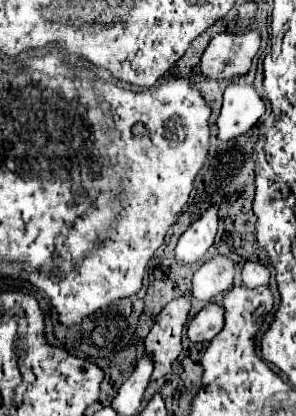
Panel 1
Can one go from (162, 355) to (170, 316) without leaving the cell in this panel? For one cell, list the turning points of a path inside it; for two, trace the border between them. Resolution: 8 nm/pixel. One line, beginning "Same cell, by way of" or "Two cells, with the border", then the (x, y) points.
Same cell, by way of (166, 335)

